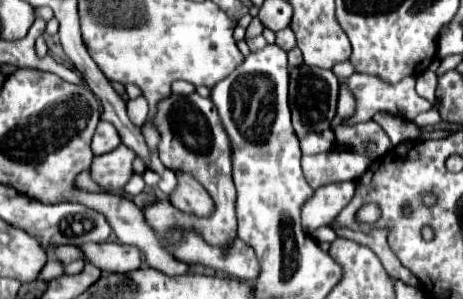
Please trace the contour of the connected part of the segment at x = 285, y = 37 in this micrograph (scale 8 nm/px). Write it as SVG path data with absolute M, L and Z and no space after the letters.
M291 28L279 30L275 36L277 36L275 44L277 44L279 48L283 48L283 50L291 50L291 48L295 46L295 34L293 34L293 30L291 30Z

